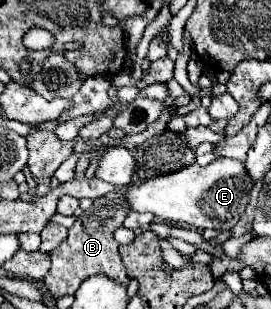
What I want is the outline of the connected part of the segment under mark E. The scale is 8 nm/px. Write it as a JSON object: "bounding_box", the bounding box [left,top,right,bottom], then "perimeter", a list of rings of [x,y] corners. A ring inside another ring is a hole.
{"bounding_box":[128,157,254,231],"perimeter":[[[220,157],[216,163],[206,167],[190,165],[172,175],[148,179],[144,183],[134,183],[128,187],[128,207],[130,211],[150,211],[158,219],[166,219],[168,223],[186,223],[200,231],[216,229],[230,231],[236,221],[244,215],[246,205],[250,201],[250,191],[254,187],[254,179],[248,175],[244,161]]]}

